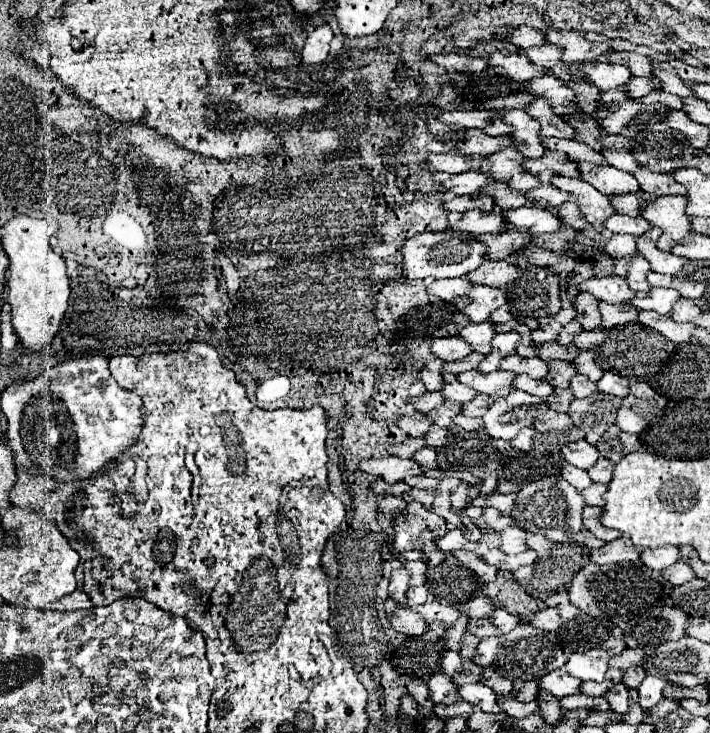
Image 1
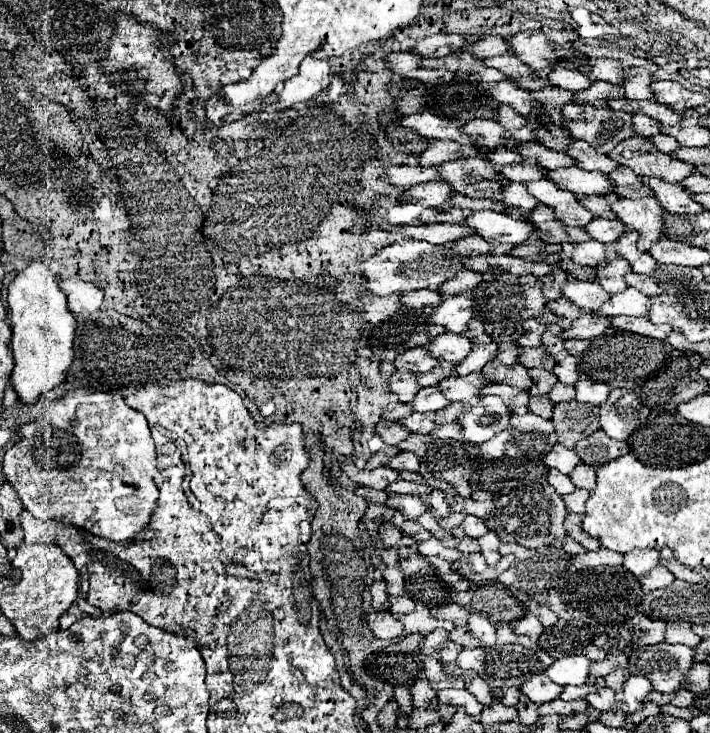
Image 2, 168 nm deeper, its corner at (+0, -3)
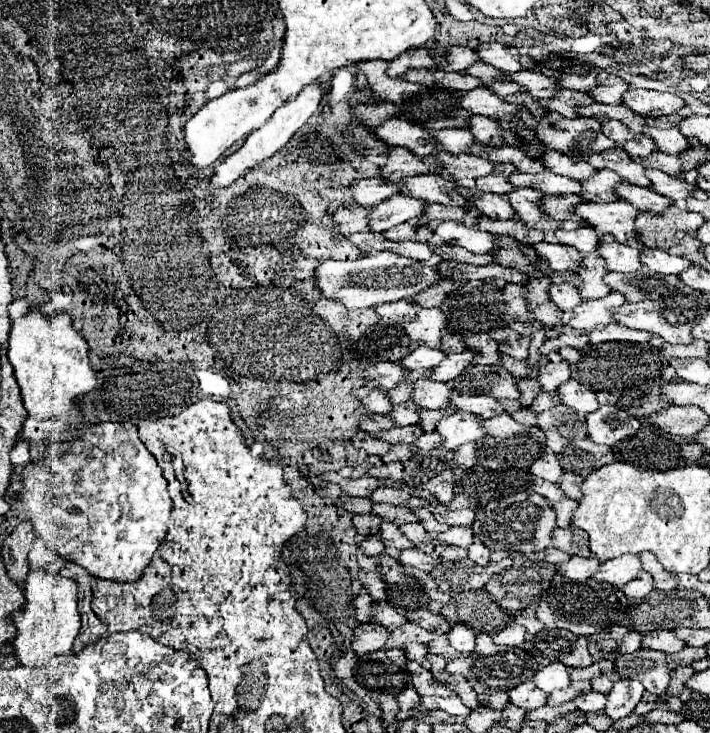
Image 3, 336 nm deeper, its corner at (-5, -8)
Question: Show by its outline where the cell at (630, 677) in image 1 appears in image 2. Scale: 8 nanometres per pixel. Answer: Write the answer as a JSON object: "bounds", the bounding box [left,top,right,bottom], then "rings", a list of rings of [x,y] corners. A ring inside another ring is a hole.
{"bounds":[606,670,630,692],"rings":[[[616,670],[616,672],[612,672],[612,674],[606,676],[606,686],[610,686],[614,692],[622,692],[624,682],[628,680],[628,676],[630,674],[626,670]]]}

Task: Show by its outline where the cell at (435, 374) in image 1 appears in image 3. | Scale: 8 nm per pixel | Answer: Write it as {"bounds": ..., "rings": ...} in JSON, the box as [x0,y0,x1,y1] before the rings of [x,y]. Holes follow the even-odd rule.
{"bounds":[353,385,393,415],"rings":[[[365,385],[365,387],[355,389],[353,395],[365,405],[365,409],[367,409],[369,413],[385,415],[385,413],[389,413],[391,407],[393,407],[393,403],[389,401],[389,397],[387,397],[385,391],[381,391],[381,389],[373,389],[373,387],[369,389],[369,387]]]}

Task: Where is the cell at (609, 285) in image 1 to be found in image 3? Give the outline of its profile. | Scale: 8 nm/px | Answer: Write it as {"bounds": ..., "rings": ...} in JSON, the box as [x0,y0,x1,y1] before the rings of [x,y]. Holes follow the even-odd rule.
{"bounds":[549,283,581,311],"rings":[[[569,283],[551,285],[551,287],[549,287],[549,299],[551,299],[561,311],[571,311],[573,307],[577,307],[577,303],[581,303],[581,297],[577,295],[577,287],[575,287],[575,285],[569,285]]]}

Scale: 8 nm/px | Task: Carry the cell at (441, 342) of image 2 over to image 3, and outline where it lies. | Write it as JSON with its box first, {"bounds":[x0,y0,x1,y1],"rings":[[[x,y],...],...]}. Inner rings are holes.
{"bounds":[401,345,445,371],"rings":[[[421,345],[421,347],[417,347],[413,353],[409,353],[407,357],[403,357],[403,359],[401,359],[401,365],[403,365],[407,371],[431,369],[431,367],[435,367],[443,357],[445,357],[443,351]]]}

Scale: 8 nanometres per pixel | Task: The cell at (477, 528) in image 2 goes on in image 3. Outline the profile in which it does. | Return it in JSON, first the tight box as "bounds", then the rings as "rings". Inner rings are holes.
{"bounds":[439,527,473,547],"rings":[[[449,527],[445,533],[439,535],[441,545],[457,545],[457,547],[469,547],[473,543],[473,531],[471,527]]]}

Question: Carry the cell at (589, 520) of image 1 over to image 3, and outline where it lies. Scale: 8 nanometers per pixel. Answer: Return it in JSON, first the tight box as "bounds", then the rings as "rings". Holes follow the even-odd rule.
{"bounds":[551,525,591,557],"rings":[[[573,525],[567,527],[567,529],[557,527],[551,533],[551,537],[553,537],[553,547],[555,549],[561,549],[561,551],[565,551],[569,555],[577,555],[577,557],[589,557],[591,555],[587,535]]]}

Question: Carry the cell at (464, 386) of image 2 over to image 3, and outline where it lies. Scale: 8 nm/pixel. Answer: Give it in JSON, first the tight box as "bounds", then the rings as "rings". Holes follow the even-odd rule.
{"bounds":[411,379,453,409],"rings":[[[429,379],[413,381],[411,401],[425,409],[445,409],[449,405],[453,389],[447,383],[433,383]]]}

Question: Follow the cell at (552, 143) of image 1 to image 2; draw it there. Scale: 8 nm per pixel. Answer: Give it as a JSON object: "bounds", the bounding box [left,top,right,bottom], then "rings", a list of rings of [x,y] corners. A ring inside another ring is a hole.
{"bounds":[520,142,576,170],"rings":[[[526,142],[520,148],[520,154],[534,158],[538,162],[538,166],[546,168],[546,170],[558,170],[558,168],[568,168],[568,166],[576,166],[576,158],[568,156],[566,152],[556,152],[546,148],[540,142]]]}

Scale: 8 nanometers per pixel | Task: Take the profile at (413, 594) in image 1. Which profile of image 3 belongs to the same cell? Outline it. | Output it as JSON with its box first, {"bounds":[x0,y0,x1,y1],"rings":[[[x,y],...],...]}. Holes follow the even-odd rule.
{"bounds":[373,601,407,631],"rings":[[[375,601],[373,603],[373,613],[375,613],[375,621],[381,623],[383,627],[387,627],[389,631],[407,623],[407,619],[403,615],[399,615],[387,601]]]}

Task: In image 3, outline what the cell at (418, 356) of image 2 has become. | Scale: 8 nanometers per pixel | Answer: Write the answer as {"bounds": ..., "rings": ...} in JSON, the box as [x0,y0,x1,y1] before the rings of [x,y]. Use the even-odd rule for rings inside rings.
{"bounds":[363,361,405,389],"rings":[[[385,361],[385,363],[375,363],[371,365],[363,377],[367,381],[373,381],[375,387],[379,389],[391,389],[395,387],[399,381],[403,381],[405,377],[405,369],[401,367],[401,363],[391,363],[391,361]]]}

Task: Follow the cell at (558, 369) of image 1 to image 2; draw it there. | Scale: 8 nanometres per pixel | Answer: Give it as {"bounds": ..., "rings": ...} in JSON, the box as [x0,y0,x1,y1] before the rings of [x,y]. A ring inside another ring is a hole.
{"bounds":[530,368,558,396],"rings":[[[532,368],[530,374],[532,374],[532,380],[534,380],[534,386],[530,388],[532,396],[548,394],[552,390],[552,386],[558,382],[558,378],[552,372],[544,370],[544,368]]]}

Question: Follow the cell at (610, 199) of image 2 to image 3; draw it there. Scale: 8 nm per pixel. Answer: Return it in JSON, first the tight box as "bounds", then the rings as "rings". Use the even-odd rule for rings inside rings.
{"bounds":[539,195,581,223],"rings":[[[543,195],[541,197],[541,201],[539,201],[539,209],[543,211],[543,213],[547,213],[551,219],[555,219],[555,221],[567,221],[567,219],[571,219],[571,221],[577,221],[577,223],[581,223],[579,219],[577,219],[577,215],[573,213],[573,195]]]}

